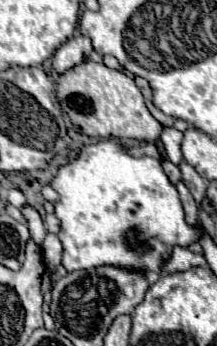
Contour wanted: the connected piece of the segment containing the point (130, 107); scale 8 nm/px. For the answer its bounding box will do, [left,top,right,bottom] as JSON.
[56,61,166,161]

